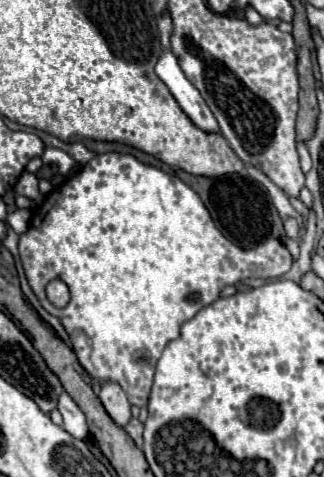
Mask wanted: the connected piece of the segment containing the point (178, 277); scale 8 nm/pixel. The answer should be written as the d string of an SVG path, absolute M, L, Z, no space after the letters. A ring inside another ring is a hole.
M103 153L103 155L97 155L93 157L75 177L71 177L61 189L49 193L45 197L45 201L37 207L37 211L33 213L33 219L31 219L31 225L29 225L29 231L21 235L21 241L19 241L19 255L21 255L21 261L23 261L23 269L25 269L25 275L29 279L29 285L31 289L35 291L35 295L39 297L41 305L45 307L45 311L49 311L51 315L55 315L67 329L69 337L71 337L71 343L73 343L73 351L79 359L79 363L87 369L87 373L97 379L99 383L105 383L105 381L117 381L123 391L127 393L127 399L131 405L137 407L143 407L147 405L151 385L153 385L153 373L155 373L155 365L157 365L157 359L161 357L165 345L169 341L173 341L175 337L179 337L179 329L185 321L189 321L195 313L199 313L203 307L211 305L221 289L225 285L233 285L241 279L249 279L249 277L259 277L259 279L277 279L281 277L283 273L287 273L291 269L291 255L289 251L285 249L285 245L279 241L279 239L264 239L263 243L255 245L252 248L243 248L240 245L233 245L231 241L227 241L227 237L223 237L223 233L215 227L207 207L203 205L203 201L199 199L199 195L189 187L185 185L181 179L177 179L175 175L169 175L169 173L163 173L161 169L157 167L151 167L151 165L145 165L141 161L137 161L133 155L123 155L123 153ZM51 279L61 279L67 283L69 291L71 291L71 301L67 307L63 309L57 309L55 305L51 305L45 297L45 285L51 281Z

